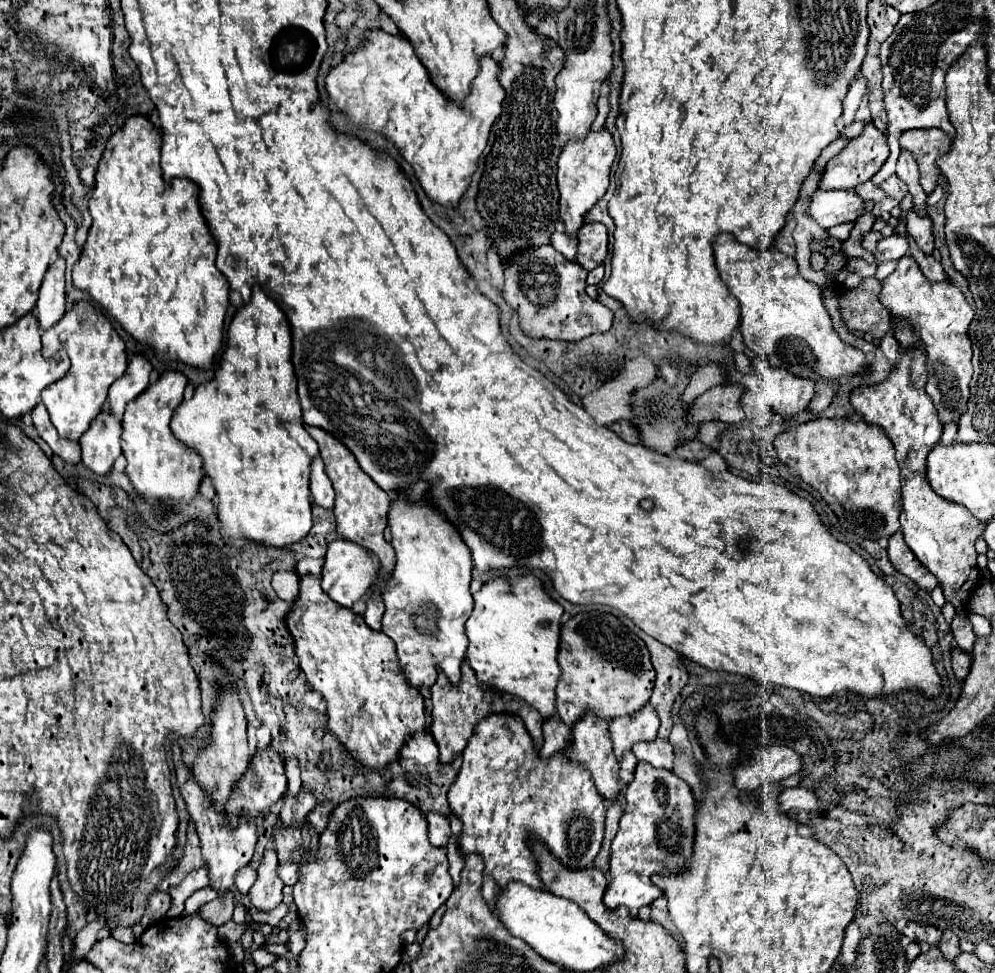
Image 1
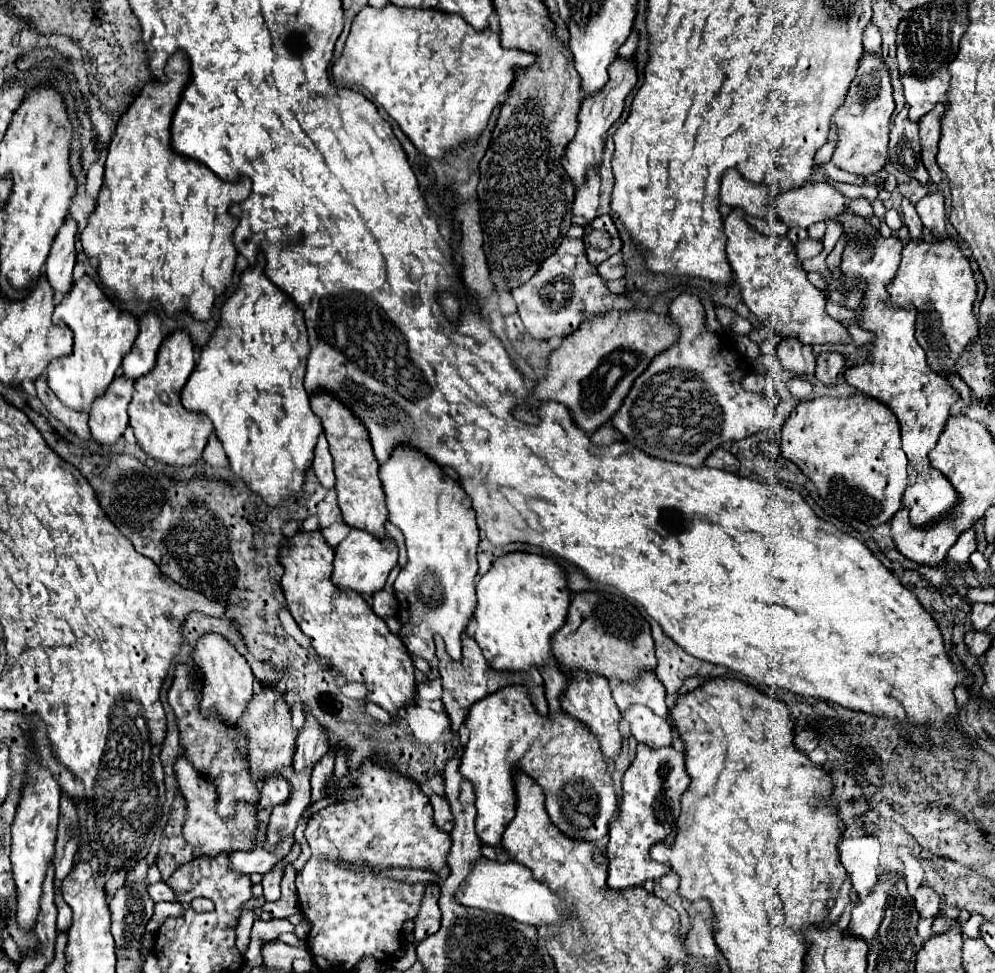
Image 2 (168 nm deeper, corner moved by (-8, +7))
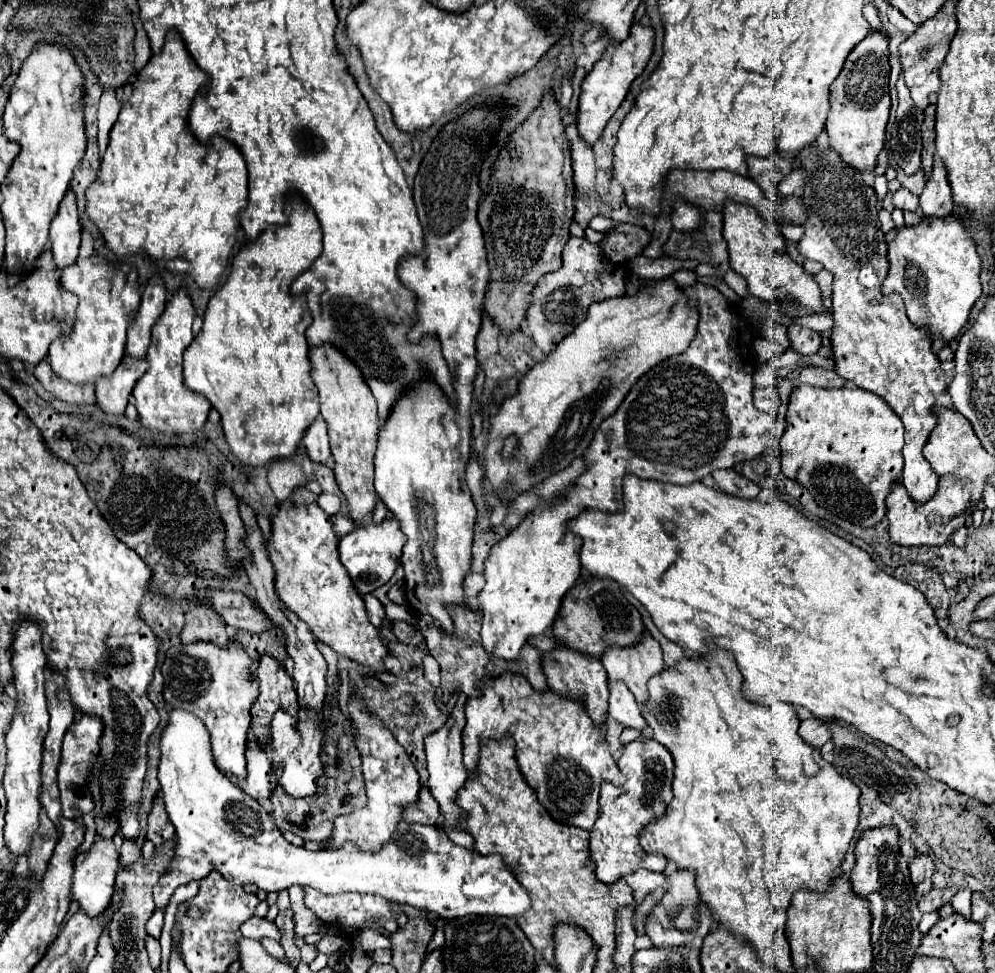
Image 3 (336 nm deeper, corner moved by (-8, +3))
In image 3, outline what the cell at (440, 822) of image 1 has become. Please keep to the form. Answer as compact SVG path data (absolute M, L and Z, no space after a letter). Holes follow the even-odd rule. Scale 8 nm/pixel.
M427 787L421 789L419 793L419 803L417 807L405 807L405 821L407 823L421 823L421 825L437 825L439 817L439 803L431 795Z

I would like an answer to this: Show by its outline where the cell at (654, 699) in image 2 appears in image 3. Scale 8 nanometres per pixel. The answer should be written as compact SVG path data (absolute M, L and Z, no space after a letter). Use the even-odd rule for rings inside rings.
M645 633L643 641L637 647L631 649L619 649L613 647L613 651L607 651L601 657L603 667L609 673L609 681L621 681L629 687L629 691L635 695L637 703L643 705L649 699L647 681L653 675L659 675L665 671L661 647L649 633Z

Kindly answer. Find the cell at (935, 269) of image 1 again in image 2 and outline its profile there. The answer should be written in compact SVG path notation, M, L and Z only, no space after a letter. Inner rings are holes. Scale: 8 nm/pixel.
M903 197L901 209L903 209L903 223L909 227L909 237L911 239L921 239L921 227L923 225L921 225L921 219L919 219L919 215L915 211L915 205L909 199Z

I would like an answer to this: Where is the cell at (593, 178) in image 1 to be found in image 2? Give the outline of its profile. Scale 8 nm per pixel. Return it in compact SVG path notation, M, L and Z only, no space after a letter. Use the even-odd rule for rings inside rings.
M617 57L613 61L613 67L609 67L609 83L605 83L605 87L601 91L597 91L597 95L587 95L581 103L577 121L577 133L573 137L573 141L567 147L565 153L565 171L569 173L569 177L573 179L575 187L579 187L585 181L585 175L589 169L597 169L601 165L601 157L603 157L603 139L607 129L619 119L621 111L623 111L623 103L625 97L629 95L629 91L635 87L637 83L637 71L635 71L635 61L633 59L623 59Z

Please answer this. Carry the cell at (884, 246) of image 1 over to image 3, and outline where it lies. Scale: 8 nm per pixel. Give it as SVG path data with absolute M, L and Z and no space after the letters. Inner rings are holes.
M813 145L809 151L801 151L797 155L801 161L799 165L809 169L809 179L805 185L805 205L809 207L809 223L805 223L805 235L799 241L799 253L805 259L819 261L825 271L833 273L833 355L835 355L835 373L847 381L853 381L857 387L871 391L887 401L887 405L901 417L905 425L905 471L903 471L903 487L907 489L909 497L923 505L937 493L939 477L923 457L923 447L937 425L937 415L933 413L935 399L947 391L945 373L939 365L935 353L931 353L931 339L917 327L911 325L905 306L901 299L887 299L881 293L881 283L889 273L889 259L887 259L887 241L885 233L879 227L877 219L877 197L875 191L861 183L861 173L841 161L833 149L827 153L819 151Z

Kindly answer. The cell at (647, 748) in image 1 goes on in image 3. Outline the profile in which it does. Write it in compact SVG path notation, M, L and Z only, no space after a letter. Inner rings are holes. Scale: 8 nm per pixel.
M611 683L611 697L609 697L609 715L617 719L621 725L643 731L647 729L647 721L633 699L633 693L627 687L621 687L621 683Z

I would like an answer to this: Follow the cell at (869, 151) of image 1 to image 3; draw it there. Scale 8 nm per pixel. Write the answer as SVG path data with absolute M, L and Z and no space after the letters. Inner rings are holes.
M869 33L849 55L837 83L831 91L831 109L827 115L827 135L831 149L853 169L873 171L885 143L885 125L889 119L889 51L883 33Z

